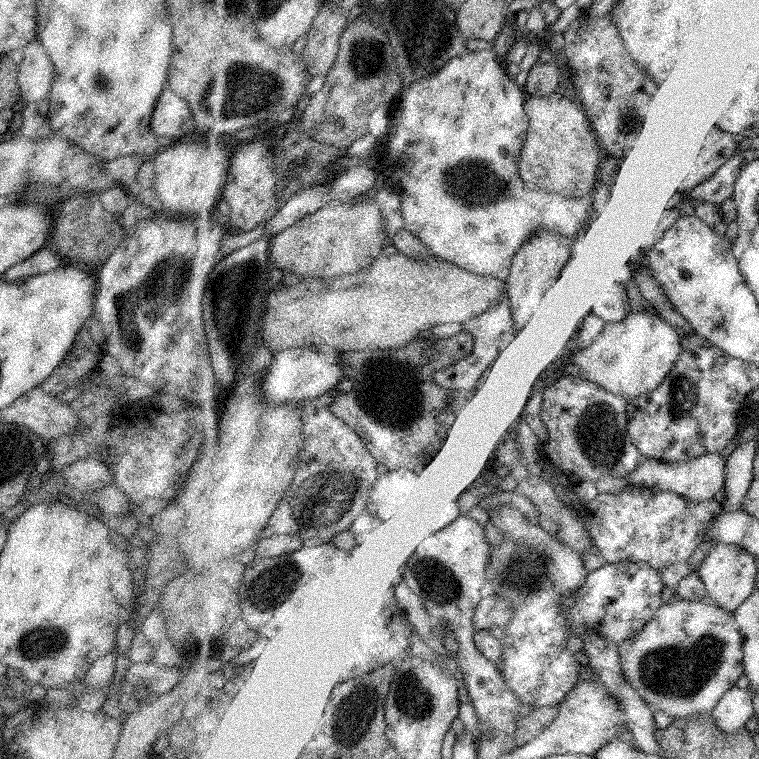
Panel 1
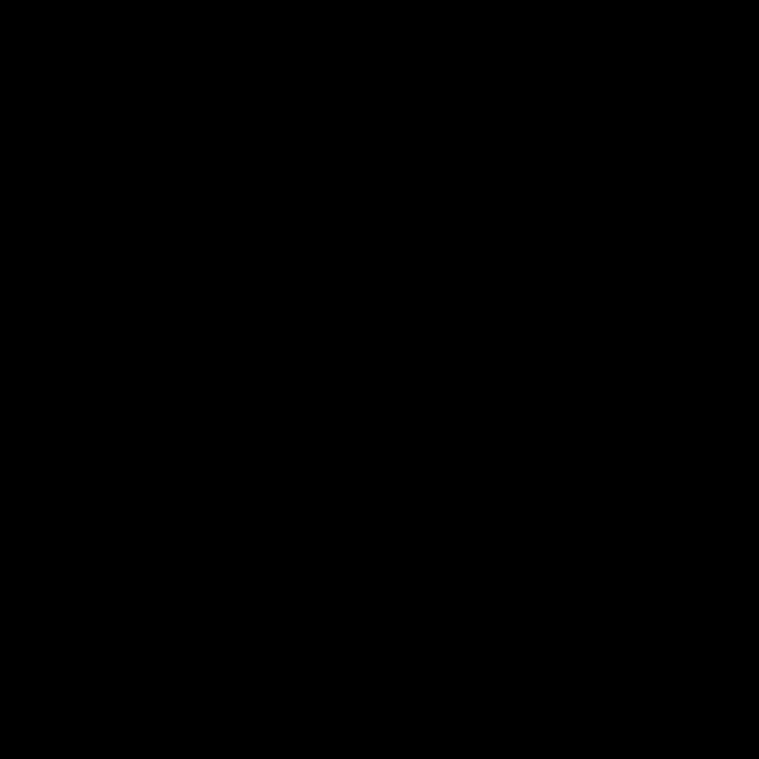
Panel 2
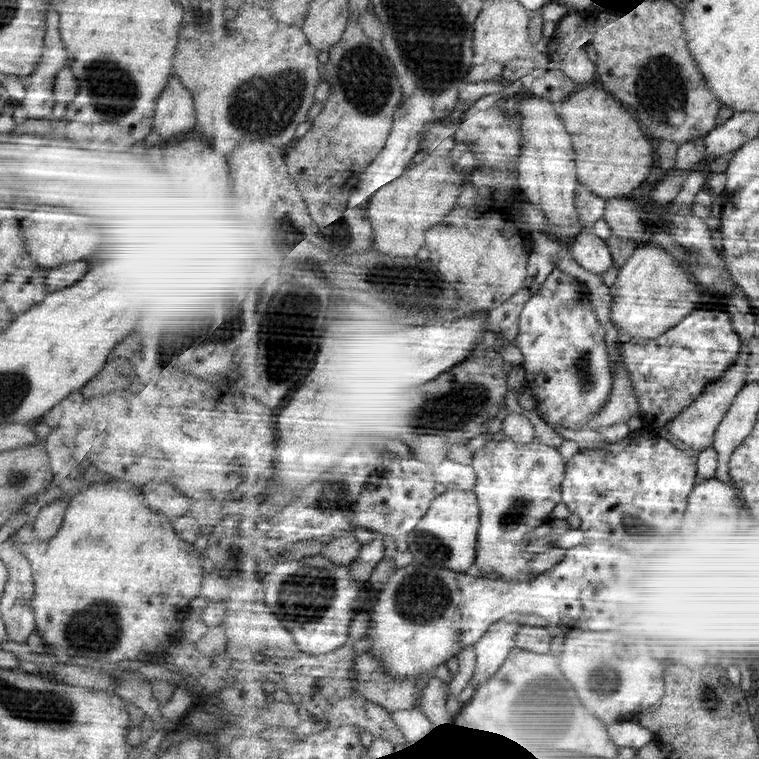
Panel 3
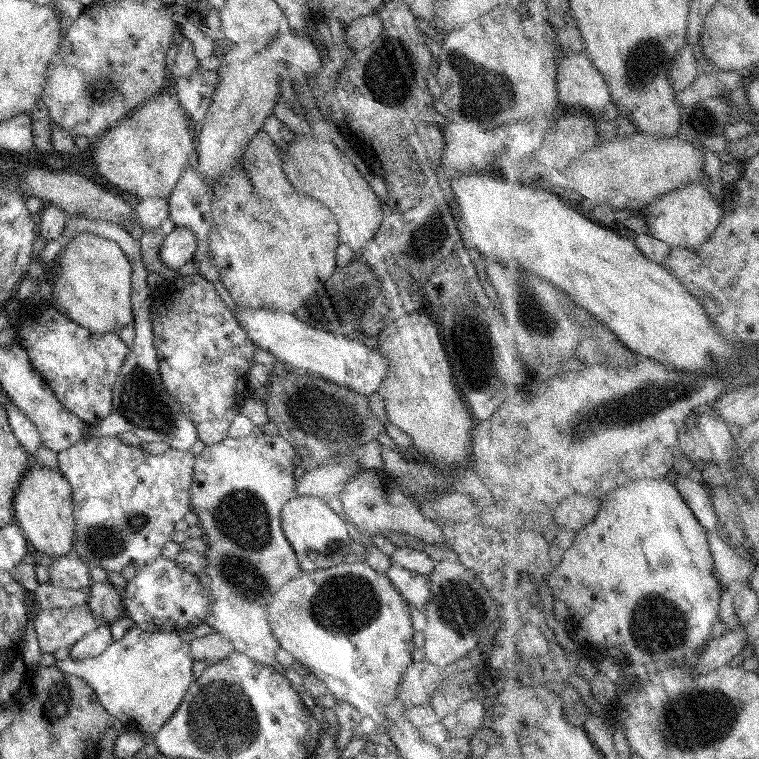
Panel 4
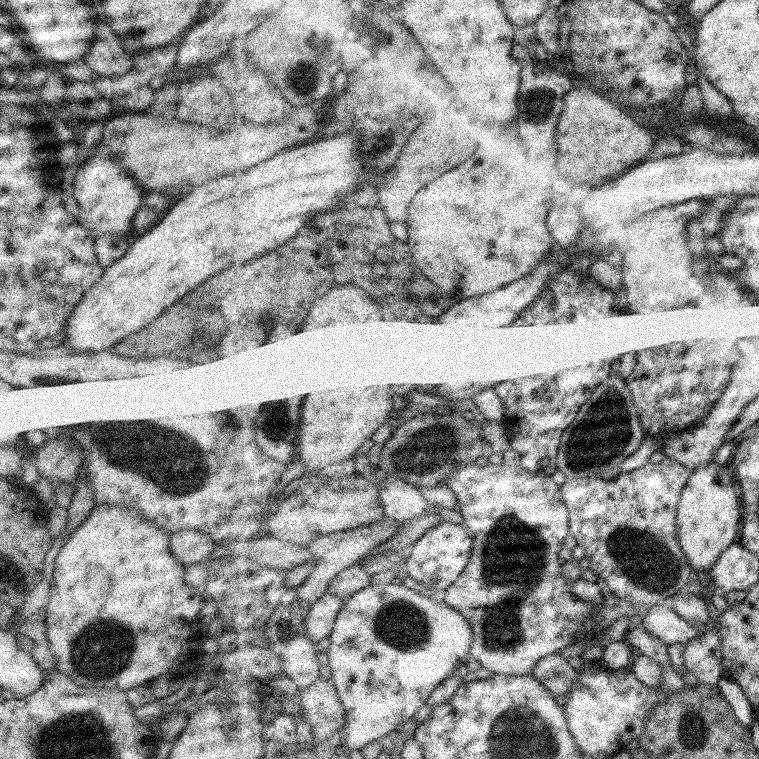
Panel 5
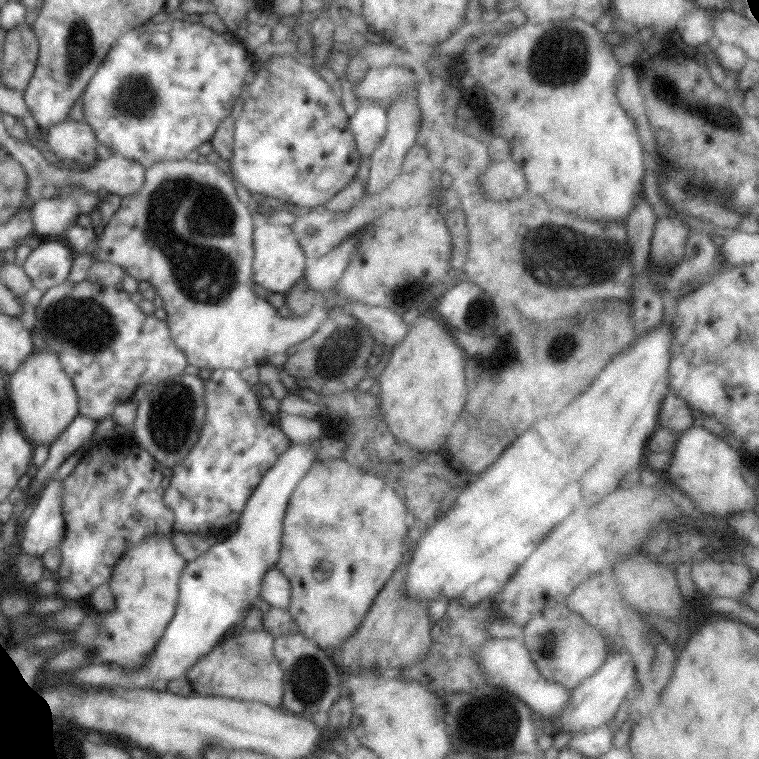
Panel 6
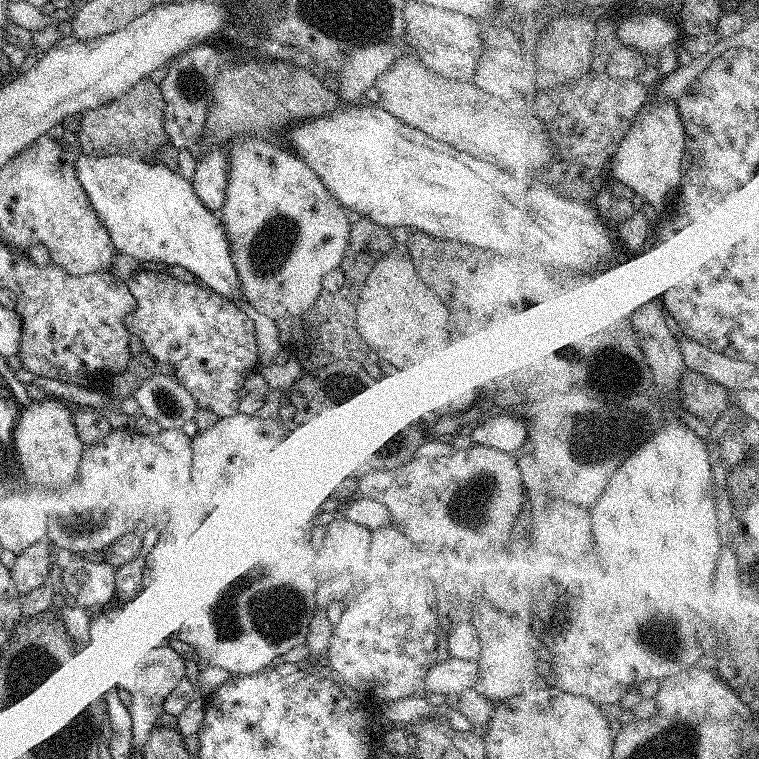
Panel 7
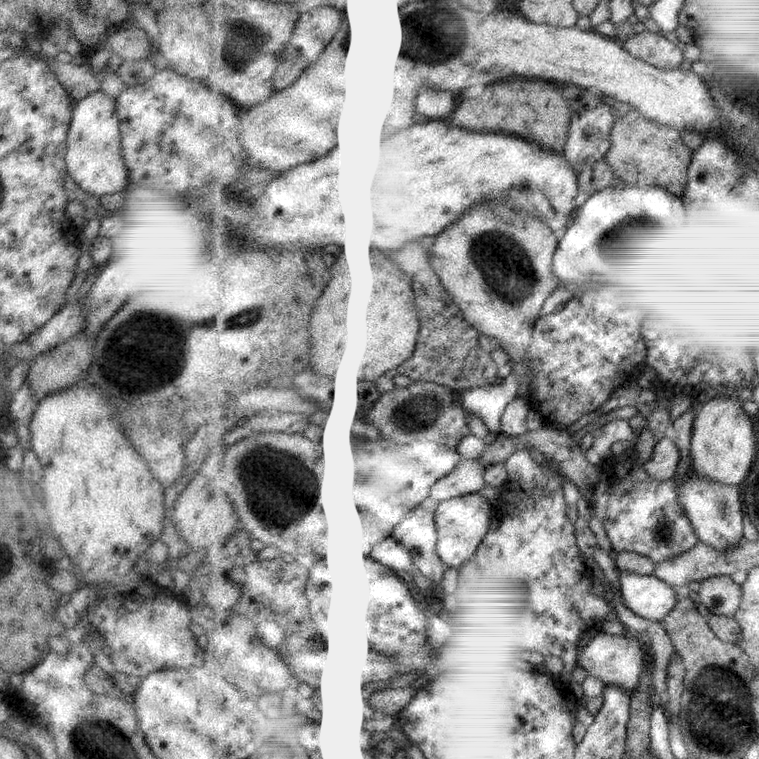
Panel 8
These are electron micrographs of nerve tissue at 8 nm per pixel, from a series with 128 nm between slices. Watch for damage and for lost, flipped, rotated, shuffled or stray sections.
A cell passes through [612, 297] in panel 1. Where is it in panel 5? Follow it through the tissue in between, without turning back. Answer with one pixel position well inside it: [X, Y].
[565, 223]

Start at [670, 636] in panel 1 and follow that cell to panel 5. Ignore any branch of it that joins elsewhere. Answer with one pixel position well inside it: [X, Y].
[704, 657]

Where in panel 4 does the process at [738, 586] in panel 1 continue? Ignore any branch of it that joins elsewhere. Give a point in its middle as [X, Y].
[41, 510]

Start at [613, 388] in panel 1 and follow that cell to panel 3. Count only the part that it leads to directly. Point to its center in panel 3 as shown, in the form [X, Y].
[655, 291]

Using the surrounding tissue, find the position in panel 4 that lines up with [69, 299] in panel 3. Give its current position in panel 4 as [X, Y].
[659, 278]

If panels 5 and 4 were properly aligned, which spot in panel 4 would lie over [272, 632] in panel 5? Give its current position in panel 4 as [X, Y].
[480, 611]

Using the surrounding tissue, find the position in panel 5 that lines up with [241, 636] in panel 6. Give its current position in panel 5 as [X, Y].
[589, 170]

